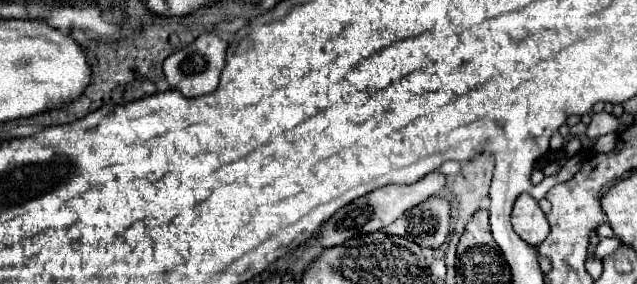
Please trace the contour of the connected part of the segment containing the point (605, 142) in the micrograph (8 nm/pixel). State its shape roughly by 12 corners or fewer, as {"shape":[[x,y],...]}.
{"shape":[[617,133],[607,134],[596,141],[597,154],[615,148]]}

